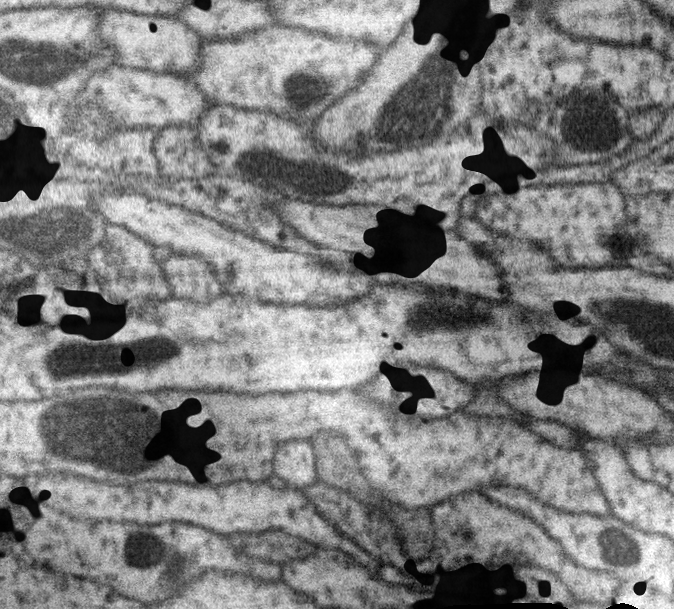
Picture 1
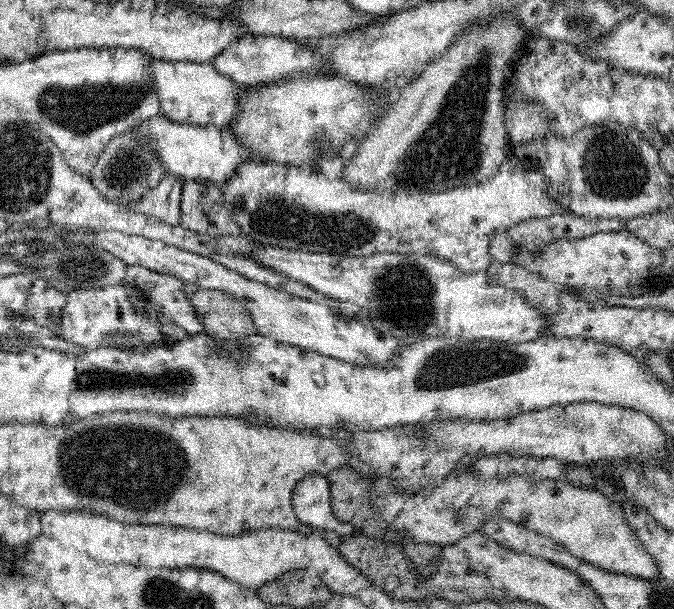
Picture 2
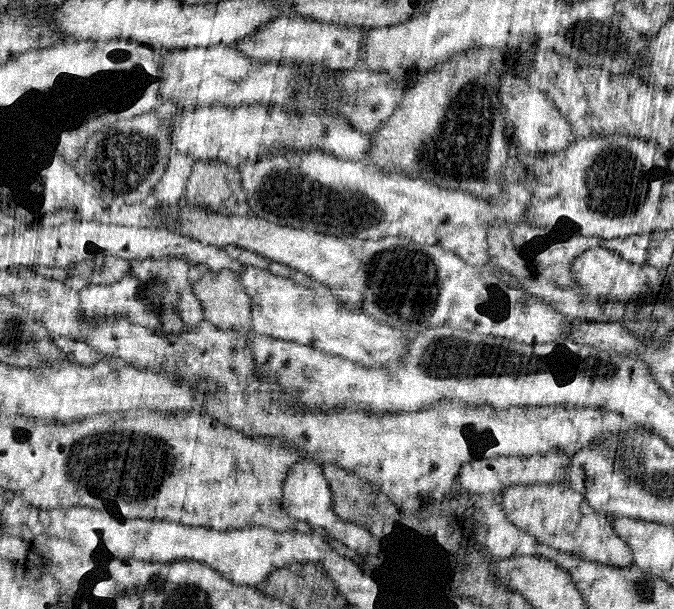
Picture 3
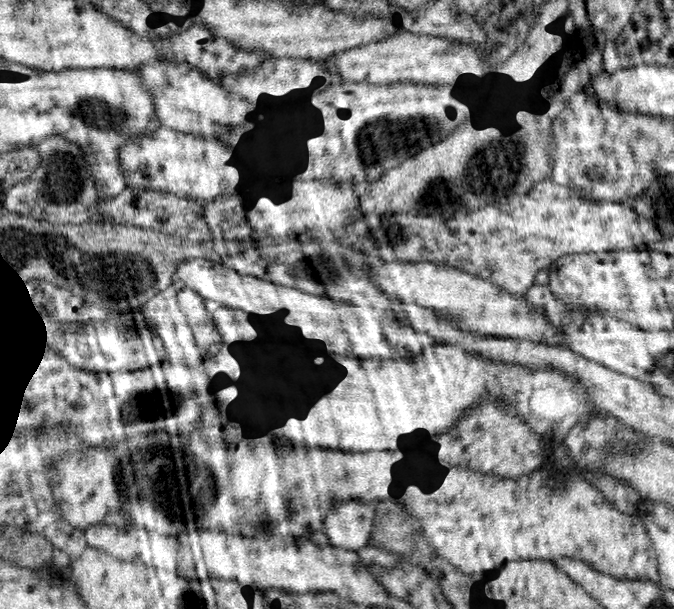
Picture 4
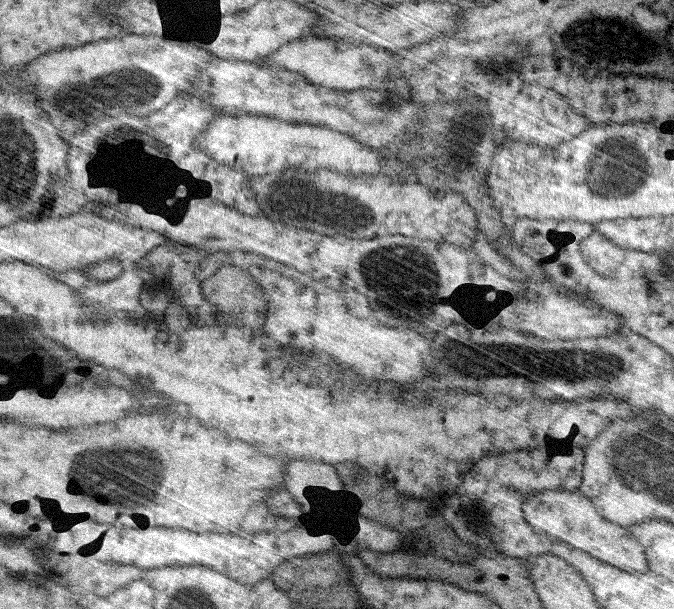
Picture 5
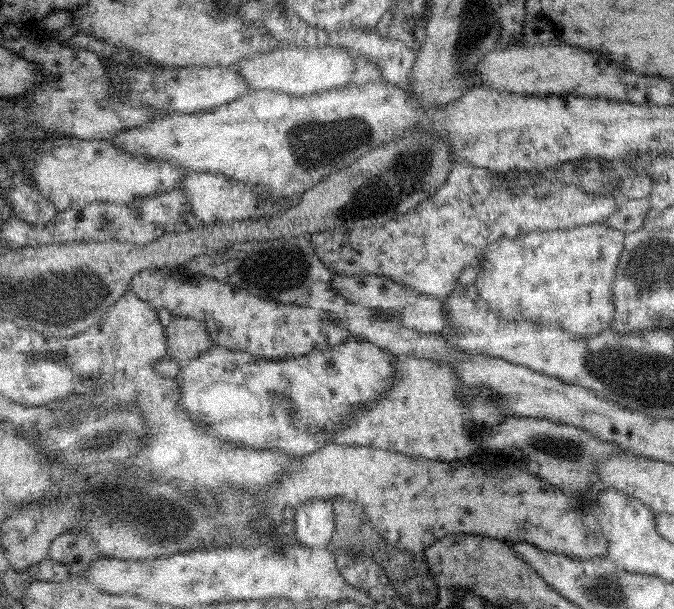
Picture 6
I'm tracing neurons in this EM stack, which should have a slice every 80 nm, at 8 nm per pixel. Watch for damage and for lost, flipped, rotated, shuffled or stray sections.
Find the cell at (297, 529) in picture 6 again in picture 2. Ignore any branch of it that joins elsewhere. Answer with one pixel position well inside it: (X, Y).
(312, 498)

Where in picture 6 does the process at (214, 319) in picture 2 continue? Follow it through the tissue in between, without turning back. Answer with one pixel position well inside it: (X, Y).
(186, 338)

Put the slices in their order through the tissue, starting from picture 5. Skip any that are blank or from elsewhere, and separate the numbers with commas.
5, 3, 2, 1, 4, 6

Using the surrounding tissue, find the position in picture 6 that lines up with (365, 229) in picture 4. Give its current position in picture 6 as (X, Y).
(312, 232)

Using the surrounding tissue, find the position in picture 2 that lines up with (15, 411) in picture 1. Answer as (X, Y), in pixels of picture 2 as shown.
(34, 436)

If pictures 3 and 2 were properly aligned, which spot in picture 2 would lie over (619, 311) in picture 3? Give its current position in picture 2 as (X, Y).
(630, 296)

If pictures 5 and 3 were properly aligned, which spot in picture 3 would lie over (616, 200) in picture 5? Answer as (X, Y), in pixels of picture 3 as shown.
(616, 217)

